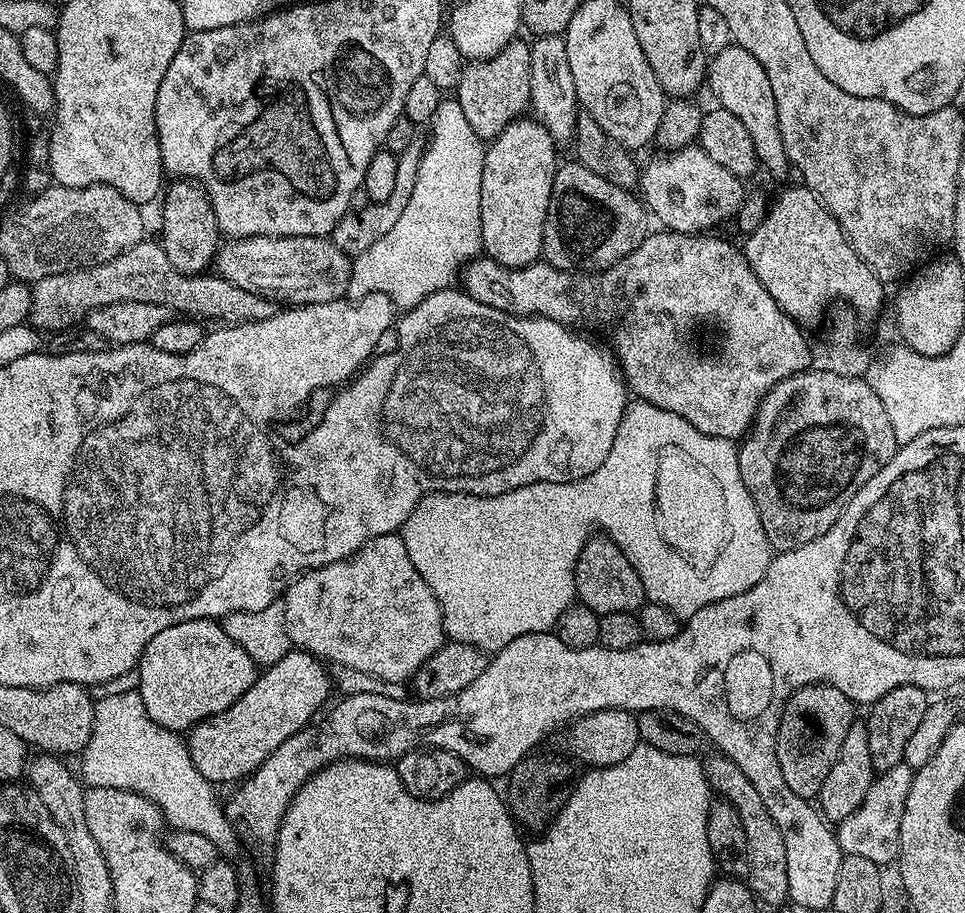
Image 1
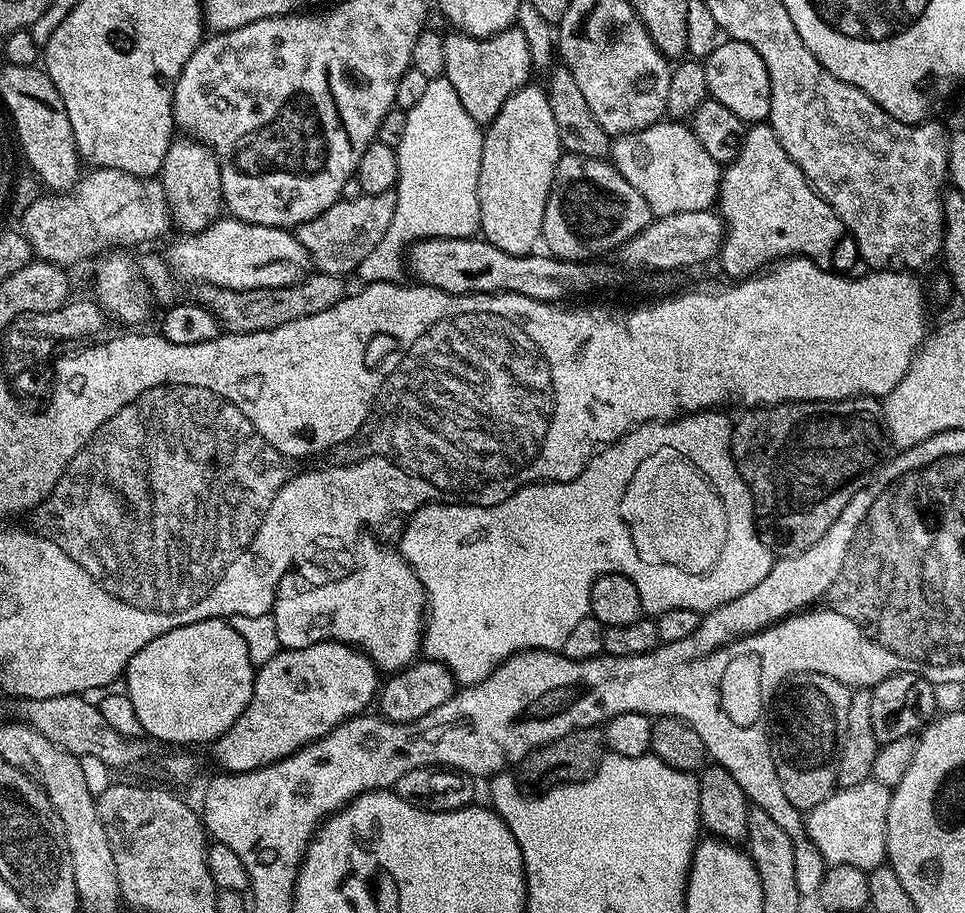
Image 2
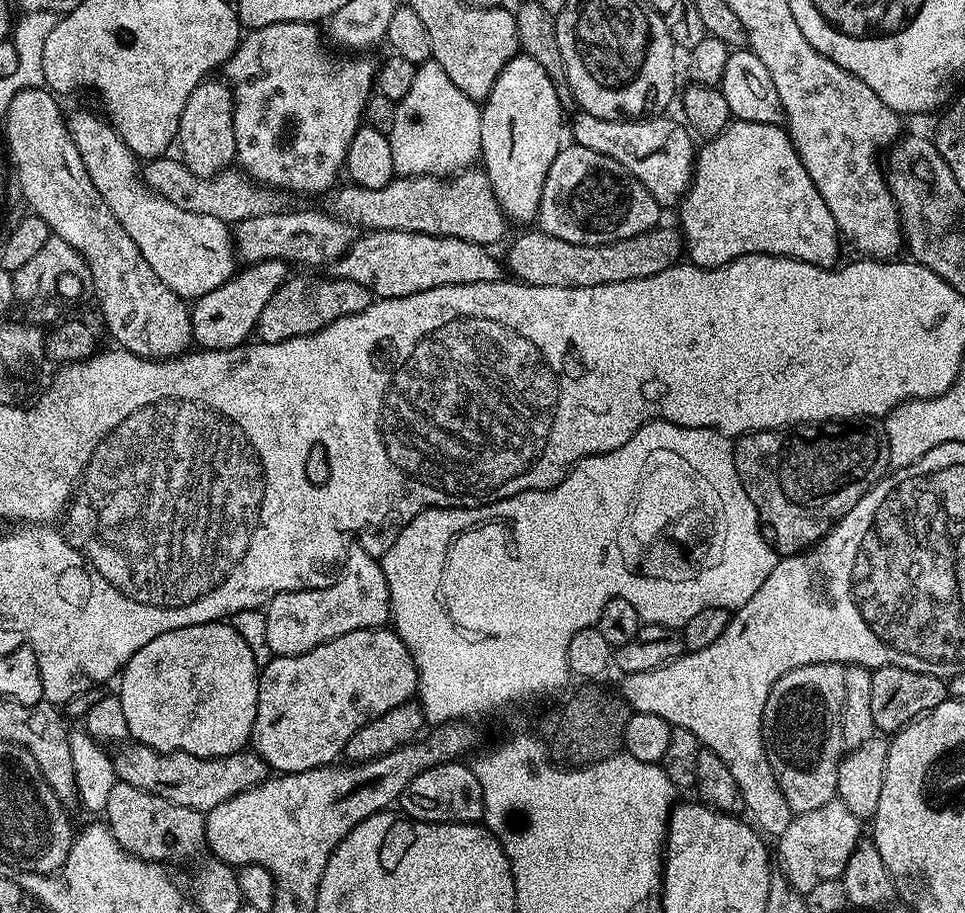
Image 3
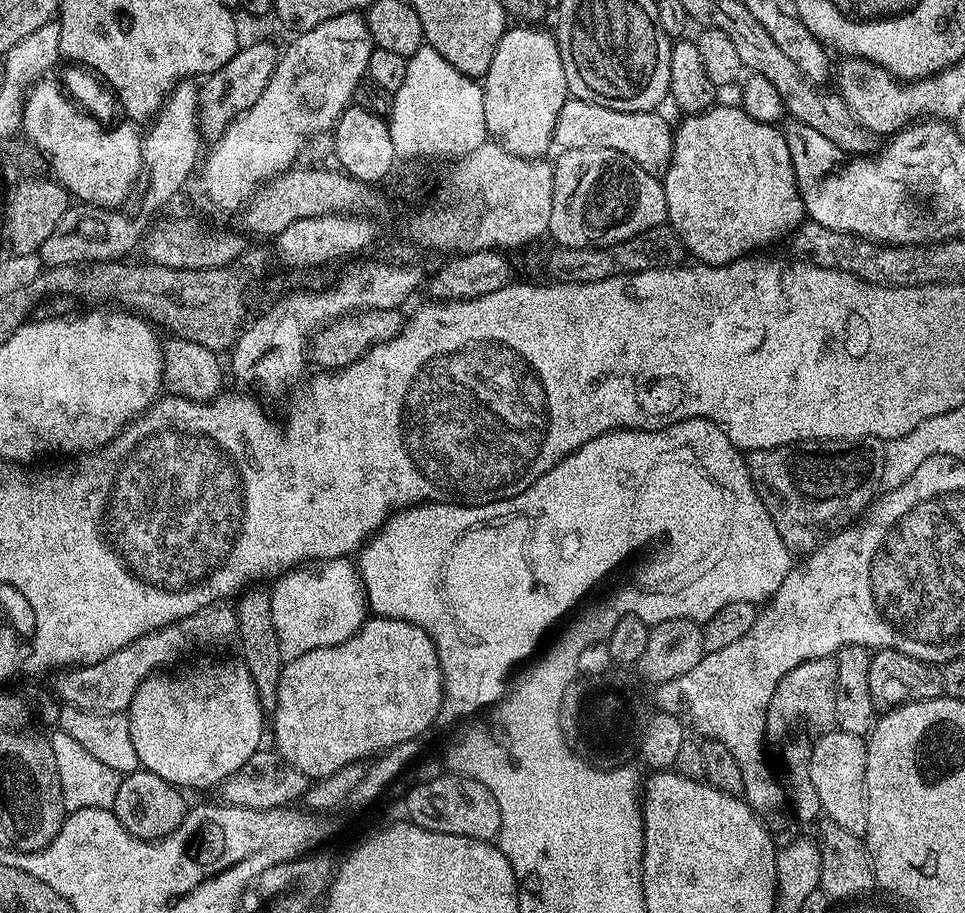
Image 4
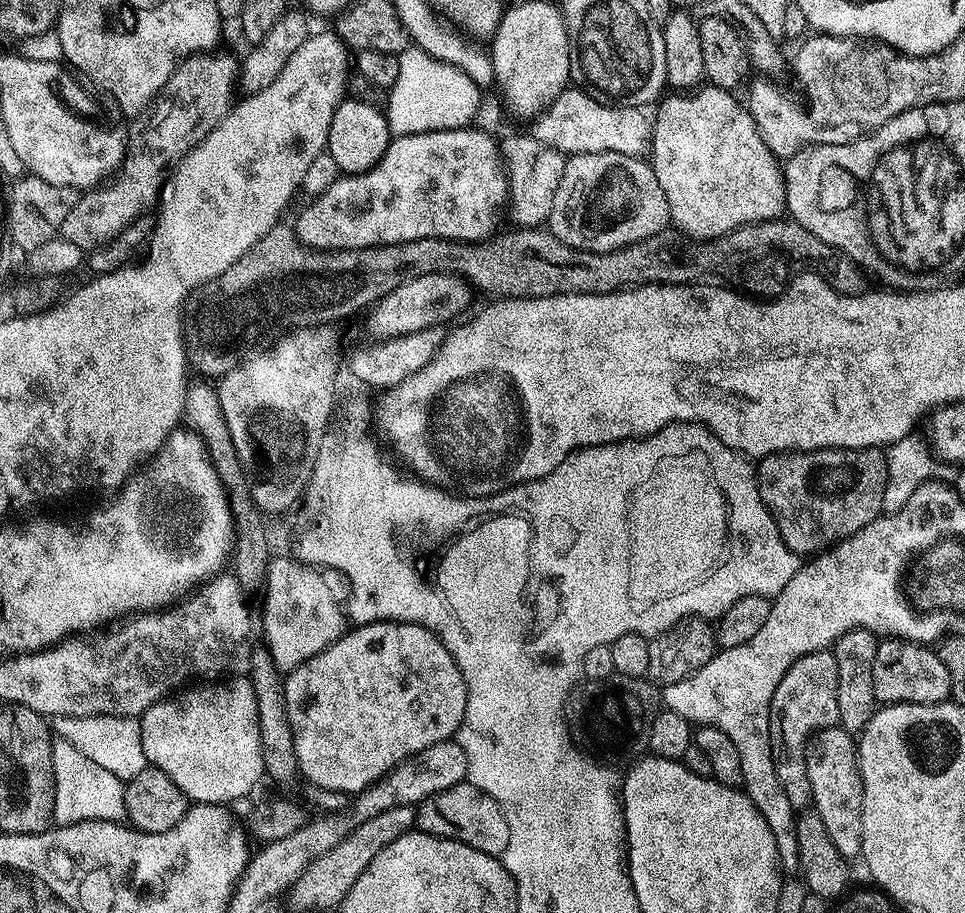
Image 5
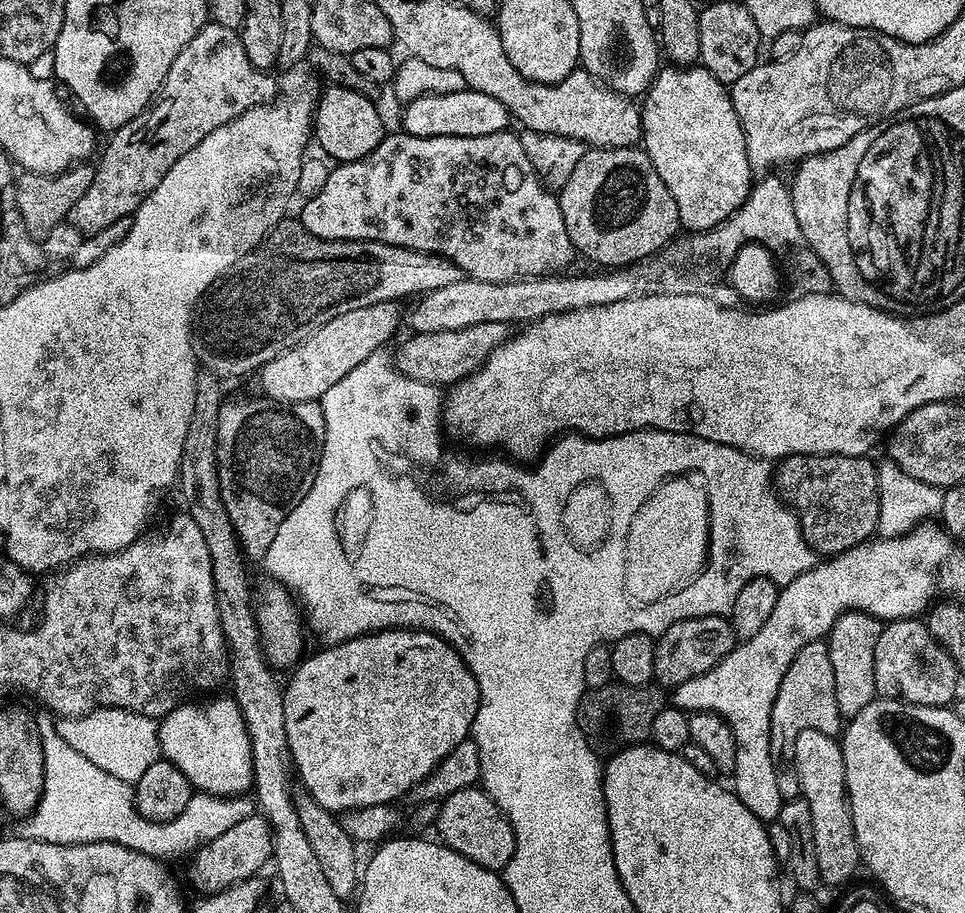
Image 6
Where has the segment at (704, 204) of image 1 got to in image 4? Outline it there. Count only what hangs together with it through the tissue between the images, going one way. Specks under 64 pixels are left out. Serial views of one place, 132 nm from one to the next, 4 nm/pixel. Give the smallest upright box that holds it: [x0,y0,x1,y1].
[552,98,673,177]

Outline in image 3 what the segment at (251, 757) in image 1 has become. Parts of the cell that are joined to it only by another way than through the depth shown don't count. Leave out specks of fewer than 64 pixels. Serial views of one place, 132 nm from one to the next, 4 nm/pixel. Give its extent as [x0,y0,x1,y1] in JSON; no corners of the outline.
[251,627,420,774]

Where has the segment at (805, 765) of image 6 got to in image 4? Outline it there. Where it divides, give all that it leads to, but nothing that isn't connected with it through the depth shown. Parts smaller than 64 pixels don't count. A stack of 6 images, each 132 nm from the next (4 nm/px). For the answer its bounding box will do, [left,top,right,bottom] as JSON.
[810,730,868,837]

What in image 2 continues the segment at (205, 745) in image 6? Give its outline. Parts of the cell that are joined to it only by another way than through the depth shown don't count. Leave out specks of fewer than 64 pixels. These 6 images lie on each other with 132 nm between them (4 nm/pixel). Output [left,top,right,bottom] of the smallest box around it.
[126,619,257,746]

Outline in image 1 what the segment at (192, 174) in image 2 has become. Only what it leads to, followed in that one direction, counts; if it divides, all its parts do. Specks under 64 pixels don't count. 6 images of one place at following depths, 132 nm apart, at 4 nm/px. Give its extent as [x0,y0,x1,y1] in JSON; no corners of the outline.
[158,178,222,276]

